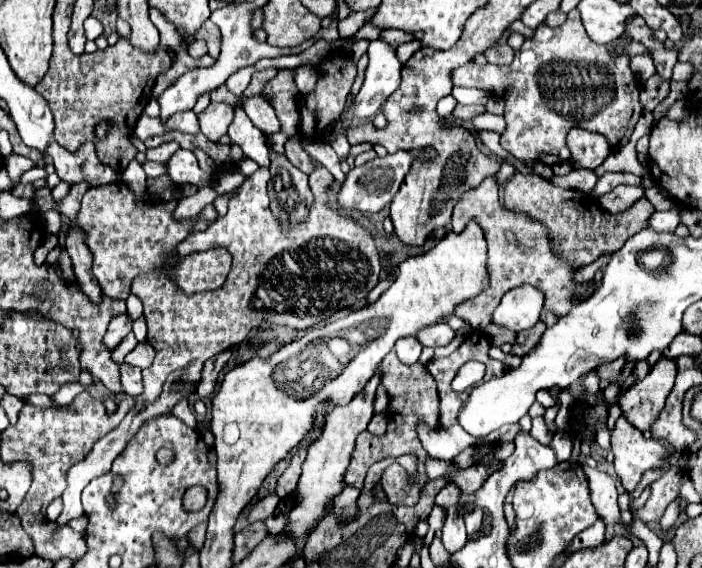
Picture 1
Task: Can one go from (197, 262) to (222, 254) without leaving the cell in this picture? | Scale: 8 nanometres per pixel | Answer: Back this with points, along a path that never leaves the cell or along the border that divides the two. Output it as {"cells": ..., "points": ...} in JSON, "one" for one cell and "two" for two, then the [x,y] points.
{"cells":"one","points":[[204,256]]}

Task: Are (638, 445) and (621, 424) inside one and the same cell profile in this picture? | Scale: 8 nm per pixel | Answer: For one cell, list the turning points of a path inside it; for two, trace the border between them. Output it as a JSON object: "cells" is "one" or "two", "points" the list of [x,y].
{"cells":"one","points":[[628,445]]}

